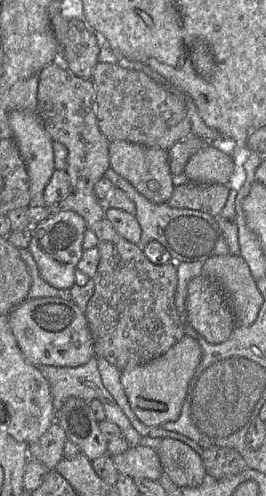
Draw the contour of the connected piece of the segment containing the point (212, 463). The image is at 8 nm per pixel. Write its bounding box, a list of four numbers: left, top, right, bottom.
[200,446,247,480]

